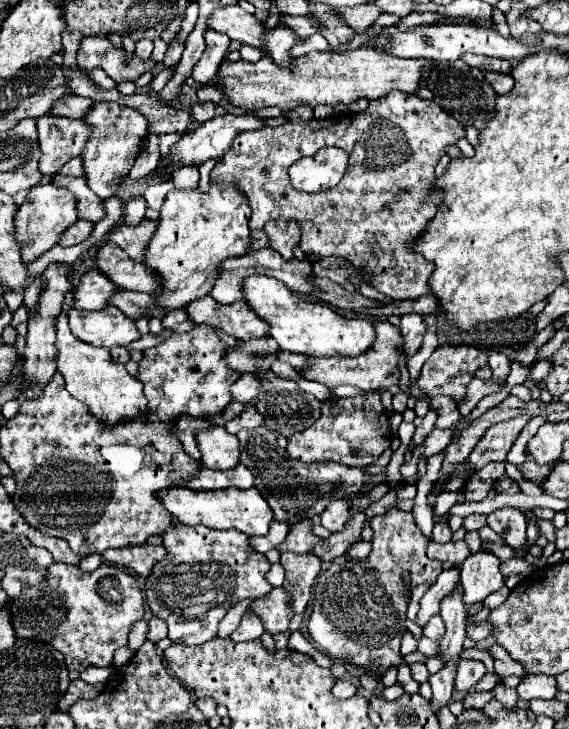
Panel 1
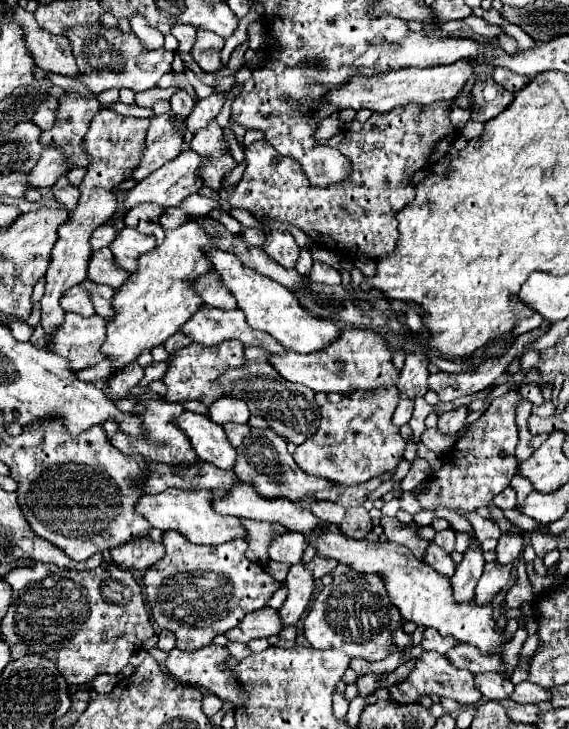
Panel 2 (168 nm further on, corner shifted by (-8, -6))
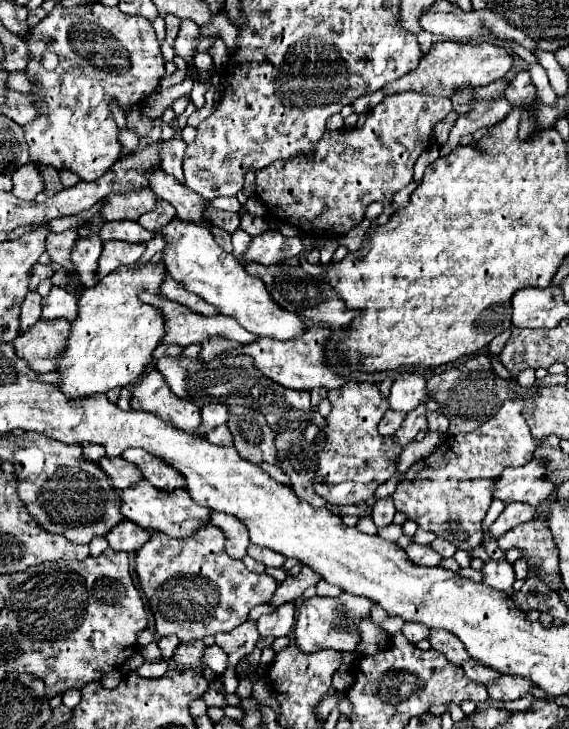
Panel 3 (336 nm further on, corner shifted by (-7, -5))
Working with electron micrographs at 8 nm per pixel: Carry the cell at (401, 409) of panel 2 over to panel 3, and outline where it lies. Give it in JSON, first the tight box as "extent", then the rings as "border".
{"extent":[378,409,406,435],"border":[[[388,409],[388,411],[384,413],[384,417],[382,417],[382,421],[378,423],[378,431],[380,431],[380,435],[394,435],[394,433],[400,429],[404,417],[406,417],[406,415]]]}

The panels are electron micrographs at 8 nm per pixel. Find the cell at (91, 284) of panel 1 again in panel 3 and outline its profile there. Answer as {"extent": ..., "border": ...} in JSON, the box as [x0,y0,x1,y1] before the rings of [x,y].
{"extent":[42,287,78,321],"border":[[[52,287],[50,293],[42,299],[42,319],[52,321],[52,319],[76,319],[76,309],[78,309],[78,299],[64,291],[62,287]]]}

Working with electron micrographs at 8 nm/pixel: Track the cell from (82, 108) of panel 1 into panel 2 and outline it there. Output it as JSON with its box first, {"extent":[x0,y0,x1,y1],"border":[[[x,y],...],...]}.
{"extent":[33,98,59,130],"border":[[[49,98],[49,100],[45,100],[45,104],[41,104],[41,108],[37,108],[37,114],[33,116],[33,122],[41,130],[51,130],[57,122],[57,112],[59,112],[59,100]]]}

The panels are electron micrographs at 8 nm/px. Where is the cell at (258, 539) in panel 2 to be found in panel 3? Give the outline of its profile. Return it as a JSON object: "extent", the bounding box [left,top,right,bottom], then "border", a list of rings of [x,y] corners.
{"extent":[210,513,250,559],"border":[[[210,513],[210,525],[216,525],[224,531],[226,535],[226,553],[234,559],[242,559],[246,555],[246,547],[250,545],[248,539],[248,529],[240,519],[224,513]]]}

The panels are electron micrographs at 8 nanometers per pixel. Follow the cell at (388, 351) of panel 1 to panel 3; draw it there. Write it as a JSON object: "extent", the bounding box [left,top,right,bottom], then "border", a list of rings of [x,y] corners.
{"extent":[224,323,344,391],"border":[[[308,323],[308,331],[300,335],[298,339],[288,341],[276,341],[276,339],[256,339],[254,343],[242,345],[238,349],[226,351],[224,355],[250,355],[254,361],[254,367],[268,379],[280,383],[288,389],[298,391],[310,391],[314,387],[326,387],[326,389],[338,389],[344,385],[344,377],[338,377],[332,367],[324,363],[324,343],[328,339],[330,331],[322,329],[316,323]]]}

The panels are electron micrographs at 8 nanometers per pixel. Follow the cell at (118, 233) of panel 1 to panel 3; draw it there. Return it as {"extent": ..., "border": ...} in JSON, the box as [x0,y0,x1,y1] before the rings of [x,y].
{"extent":[96,241,146,281],"border":[[[120,241],[104,243],[102,255],[98,259],[96,281],[100,281],[102,277],[110,275],[112,271],[116,271],[120,267],[132,267],[140,259],[144,249],[146,247],[142,243],[120,243]]]}

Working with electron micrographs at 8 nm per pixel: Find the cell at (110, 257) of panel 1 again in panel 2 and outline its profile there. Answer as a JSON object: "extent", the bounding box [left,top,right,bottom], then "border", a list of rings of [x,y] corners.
{"extent":[87,248,131,290],"border":[[[101,248],[91,254],[87,276],[95,284],[107,284],[117,290],[121,288],[121,284],[125,284],[125,280],[131,274],[125,272],[123,268],[117,268],[117,264],[113,264],[113,252],[109,248]]]}

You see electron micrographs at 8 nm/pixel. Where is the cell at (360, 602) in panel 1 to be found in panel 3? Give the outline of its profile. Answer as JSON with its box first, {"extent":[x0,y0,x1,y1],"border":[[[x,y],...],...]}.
{"extent":[294,593,372,653],"border":[[[342,593],[338,597],[318,597],[300,603],[296,625],[294,625],[294,639],[300,651],[304,653],[316,653],[322,649],[334,649],[334,651],[354,651],[360,635],[358,635],[358,623],[362,617],[368,617],[372,609],[372,601],[364,597],[356,597],[352,593]]]}

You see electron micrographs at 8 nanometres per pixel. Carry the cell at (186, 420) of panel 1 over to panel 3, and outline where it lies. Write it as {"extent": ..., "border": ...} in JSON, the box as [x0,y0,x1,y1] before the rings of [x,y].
{"extent":[122,449,186,491],"border":[[[128,449],[122,455],[126,461],[136,465],[146,481],[150,481],[160,491],[176,491],[186,489],[186,479],[182,479],[180,473],[176,473],[170,465],[166,465],[162,459],[154,459],[148,453],[140,449]]]}

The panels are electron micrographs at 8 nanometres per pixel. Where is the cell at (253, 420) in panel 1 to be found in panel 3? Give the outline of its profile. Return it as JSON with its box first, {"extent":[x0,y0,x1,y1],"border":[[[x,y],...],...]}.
{"extent":[206,425,234,447],"border":[[[220,425],[220,427],[212,429],[212,431],[208,431],[206,439],[208,439],[210,443],[214,443],[214,445],[226,445],[226,447],[234,445],[234,443],[232,443],[232,435],[230,435],[230,431],[228,431],[226,425]]]}

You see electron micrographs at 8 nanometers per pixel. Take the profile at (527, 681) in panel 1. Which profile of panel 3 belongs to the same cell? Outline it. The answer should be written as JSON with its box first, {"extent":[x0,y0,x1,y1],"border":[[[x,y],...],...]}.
{"extent":[488,675,532,701],"border":[[[502,675],[500,679],[496,679],[496,683],[488,685],[488,693],[496,701],[514,701],[528,695],[530,687],[532,683],[528,683],[528,679],[520,679],[516,675]]]}

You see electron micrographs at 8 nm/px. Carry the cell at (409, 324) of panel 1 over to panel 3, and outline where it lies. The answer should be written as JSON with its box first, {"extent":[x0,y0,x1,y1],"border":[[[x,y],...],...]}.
{"extent":[388,373,426,413],"border":[[[404,373],[394,381],[388,403],[390,403],[390,409],[394,409],[394,411],[410,413],[414,407],[418,407],[422,403],[424,397],[426,397],[424,377],[420,377],[416,373]]]}

